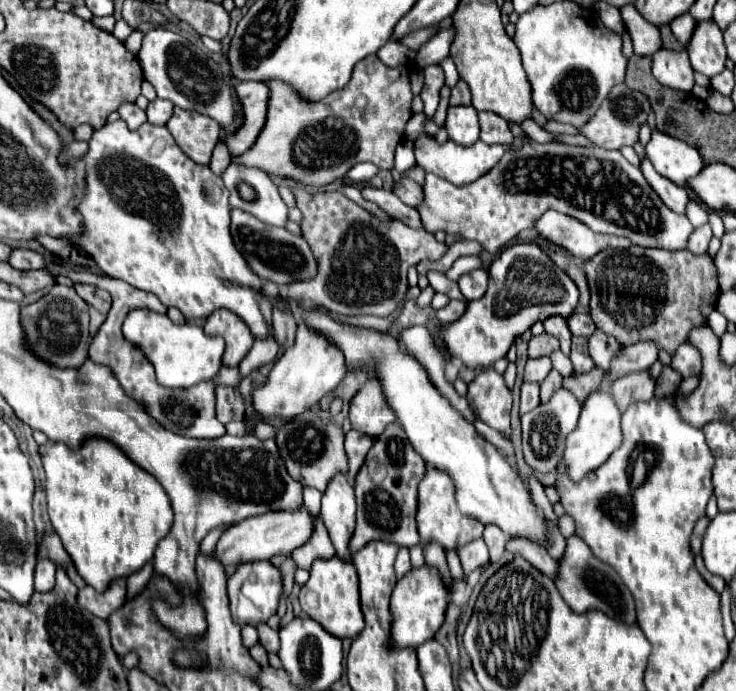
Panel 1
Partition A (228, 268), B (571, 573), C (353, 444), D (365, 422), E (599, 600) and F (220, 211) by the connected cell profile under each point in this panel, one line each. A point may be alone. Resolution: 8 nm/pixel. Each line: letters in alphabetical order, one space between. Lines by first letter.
A F
B E
C
D

